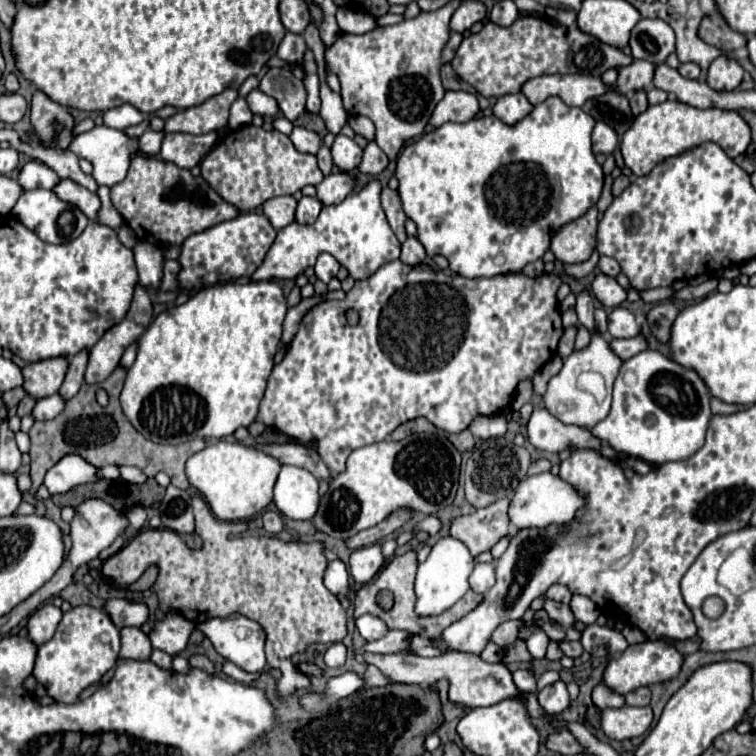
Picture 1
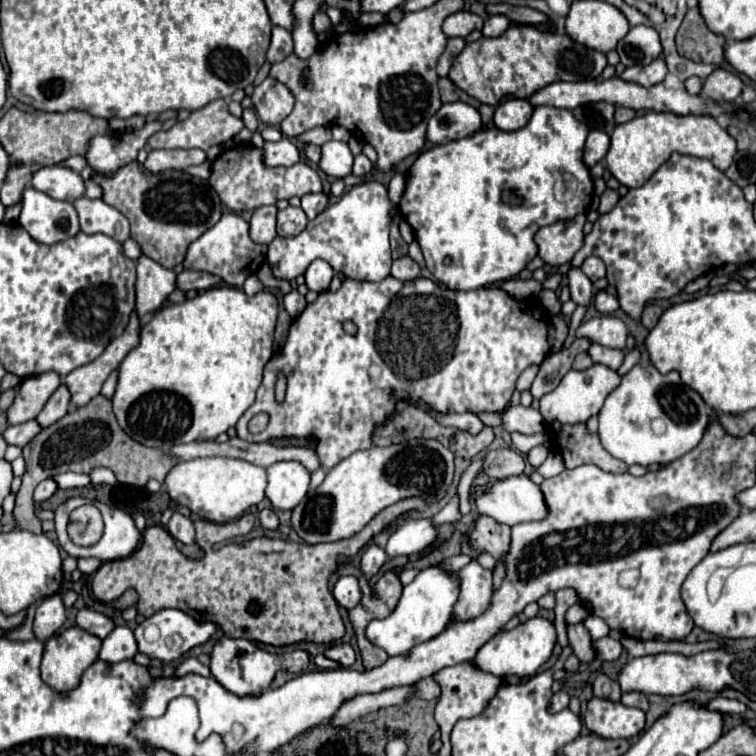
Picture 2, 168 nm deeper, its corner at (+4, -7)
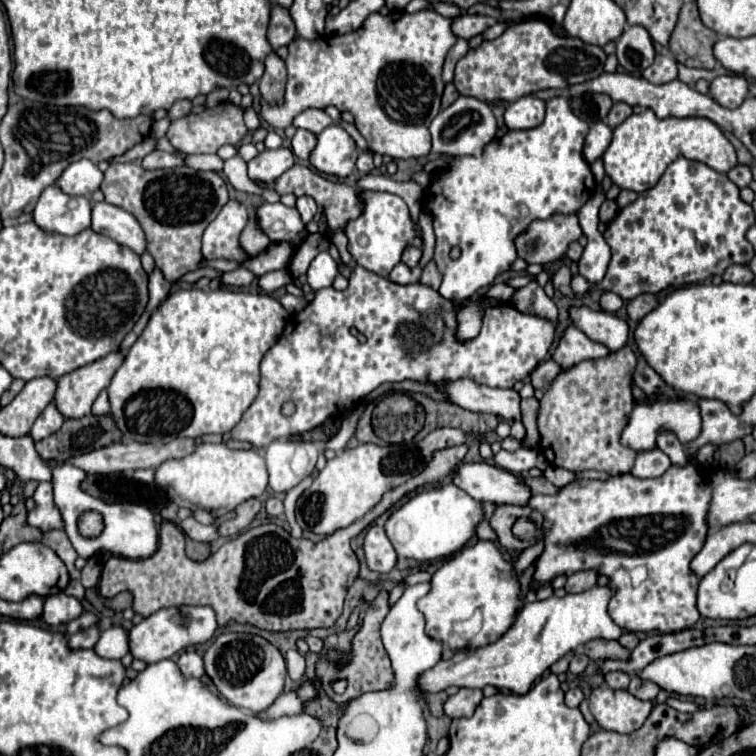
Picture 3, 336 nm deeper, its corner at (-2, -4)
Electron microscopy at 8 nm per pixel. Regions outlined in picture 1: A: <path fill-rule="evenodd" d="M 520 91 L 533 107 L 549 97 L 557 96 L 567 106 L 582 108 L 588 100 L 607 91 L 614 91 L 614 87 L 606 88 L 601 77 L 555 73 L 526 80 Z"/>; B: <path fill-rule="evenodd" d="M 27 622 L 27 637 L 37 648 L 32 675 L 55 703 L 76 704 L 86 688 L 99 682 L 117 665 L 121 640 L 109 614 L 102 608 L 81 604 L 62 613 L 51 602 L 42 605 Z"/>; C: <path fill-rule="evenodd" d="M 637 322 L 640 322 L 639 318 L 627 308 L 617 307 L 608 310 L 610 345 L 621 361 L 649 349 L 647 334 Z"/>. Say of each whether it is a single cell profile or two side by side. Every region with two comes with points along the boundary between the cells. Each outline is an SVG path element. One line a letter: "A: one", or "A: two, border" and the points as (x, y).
A: one
B: two, border (62, 613), (52, 636), (37, 648)
C: two, border (643, 332), (632, 337), (610, 338)

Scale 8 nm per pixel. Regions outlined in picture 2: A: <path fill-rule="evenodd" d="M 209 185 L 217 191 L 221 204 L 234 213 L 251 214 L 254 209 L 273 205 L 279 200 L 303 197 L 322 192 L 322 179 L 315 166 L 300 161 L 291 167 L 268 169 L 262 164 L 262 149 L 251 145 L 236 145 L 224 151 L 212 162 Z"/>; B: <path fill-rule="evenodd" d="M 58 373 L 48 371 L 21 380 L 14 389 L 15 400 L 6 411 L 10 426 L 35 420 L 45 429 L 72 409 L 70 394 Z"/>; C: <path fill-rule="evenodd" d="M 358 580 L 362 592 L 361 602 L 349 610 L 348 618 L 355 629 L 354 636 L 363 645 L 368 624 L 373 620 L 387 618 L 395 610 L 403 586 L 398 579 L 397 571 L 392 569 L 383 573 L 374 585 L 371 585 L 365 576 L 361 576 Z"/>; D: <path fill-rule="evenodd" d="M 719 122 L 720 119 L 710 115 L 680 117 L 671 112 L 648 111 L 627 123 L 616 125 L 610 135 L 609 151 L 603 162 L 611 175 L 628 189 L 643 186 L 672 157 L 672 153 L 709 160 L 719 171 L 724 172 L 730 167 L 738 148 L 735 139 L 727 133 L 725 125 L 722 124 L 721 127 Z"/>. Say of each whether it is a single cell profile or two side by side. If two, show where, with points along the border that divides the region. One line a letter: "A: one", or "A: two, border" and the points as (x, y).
A: one
B: two, border (61, 383), (48, 397), (35, 419)
C: one
D: one

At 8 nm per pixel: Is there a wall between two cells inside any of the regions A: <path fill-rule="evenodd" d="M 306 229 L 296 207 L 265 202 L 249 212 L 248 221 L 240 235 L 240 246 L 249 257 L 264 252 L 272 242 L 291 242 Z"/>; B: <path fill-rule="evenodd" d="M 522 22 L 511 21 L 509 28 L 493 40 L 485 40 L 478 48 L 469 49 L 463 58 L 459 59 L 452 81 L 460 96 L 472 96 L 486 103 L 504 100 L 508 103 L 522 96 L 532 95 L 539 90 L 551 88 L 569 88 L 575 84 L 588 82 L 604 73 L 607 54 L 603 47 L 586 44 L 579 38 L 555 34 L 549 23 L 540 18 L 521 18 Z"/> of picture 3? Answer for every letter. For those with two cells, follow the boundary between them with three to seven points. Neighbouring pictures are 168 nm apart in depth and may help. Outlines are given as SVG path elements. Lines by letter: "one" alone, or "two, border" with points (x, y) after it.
A: two, border (253, 211), (263, 232), (272, 241)
B: one

